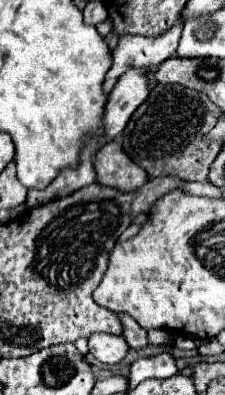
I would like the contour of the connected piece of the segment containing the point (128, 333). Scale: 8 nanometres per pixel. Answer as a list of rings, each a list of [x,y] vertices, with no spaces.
[[[119,314],[119,318],[123,320],[123,338],[127,340],[127,344],[135,350],[141,350],[145,348],[149,342],[147,342],[147,330],[143,330],[141,326],[137,326],[137,322],[133,322],[133,318],[129,318],[127,314]]]

